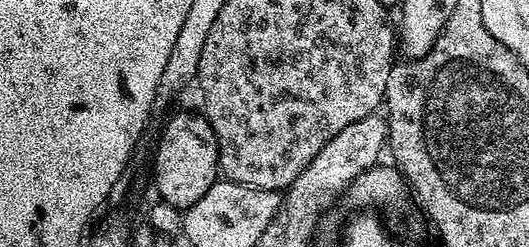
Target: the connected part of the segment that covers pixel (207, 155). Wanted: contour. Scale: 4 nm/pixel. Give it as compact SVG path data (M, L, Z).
M182 111L179 115L172 116L158 139L158 148L154 151L154 187L158 190L157 198L170 206L185 209L196 205L196 201L200 201L200 197L204 197L204 193L208 193L208 189L212 189L219 178L216 133L212 133L212 125L205 115Z

